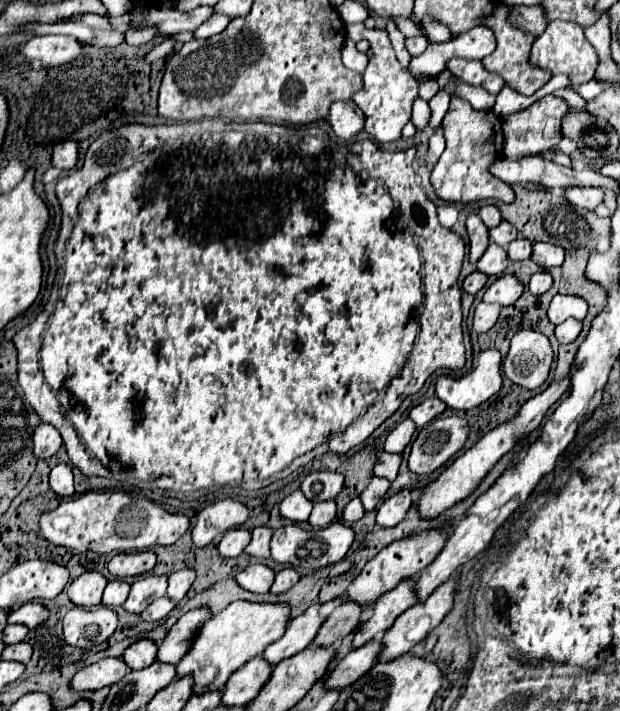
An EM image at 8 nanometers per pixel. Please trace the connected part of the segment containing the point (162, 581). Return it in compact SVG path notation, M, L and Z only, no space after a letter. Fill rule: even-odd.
M166 576L138 578L132 584L128 600L124 602L124 610L130 614L140 614L142 610L146 610L146 606L150 606L150 602L154 602L154 598L166 596L166 580Z

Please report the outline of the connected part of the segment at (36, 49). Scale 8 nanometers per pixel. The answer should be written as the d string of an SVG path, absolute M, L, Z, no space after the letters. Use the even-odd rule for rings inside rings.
M34 36L20 46L18 54L24 56L28 64L40 62L42 68L52 68L80 58L82 44L72 36Z

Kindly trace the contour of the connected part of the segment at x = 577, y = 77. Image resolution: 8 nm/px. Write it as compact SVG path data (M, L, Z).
M554 20L548 24L548 28L536 38L532 46L532 64L550 70L552 74L568 74L572 86L590 82L594 78L594 70L598 66L598 58L590 42L584 38L582 26L574 22L564 22L564 20Z

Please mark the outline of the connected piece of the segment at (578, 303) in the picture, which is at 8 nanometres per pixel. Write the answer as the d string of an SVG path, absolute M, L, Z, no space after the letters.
M556 294L550 302L550 308L548 308L548 320L556 326L556 324L562 324L566 318L576 318L576 320L584 320L586 316L586 302L582 302L582 298L576 298L576 296L562 296L562 294Z

